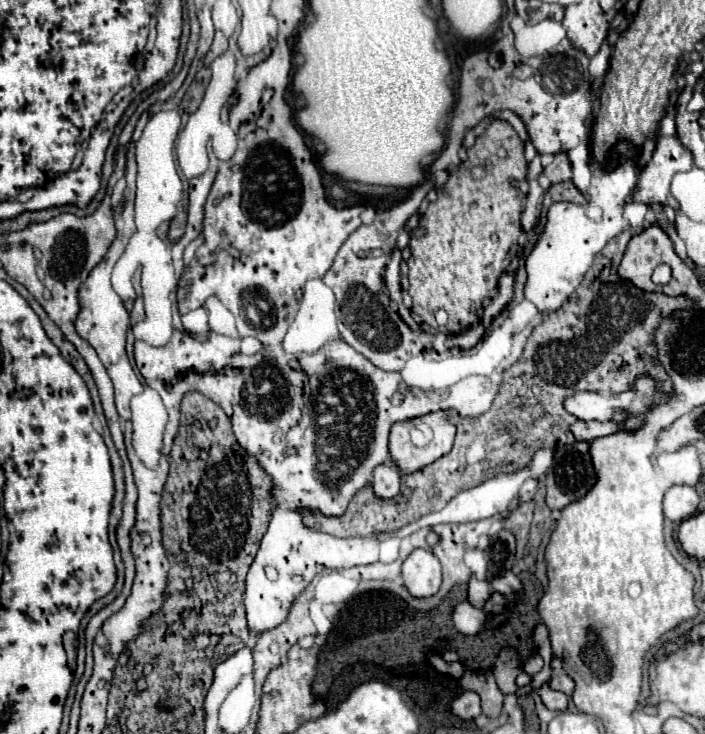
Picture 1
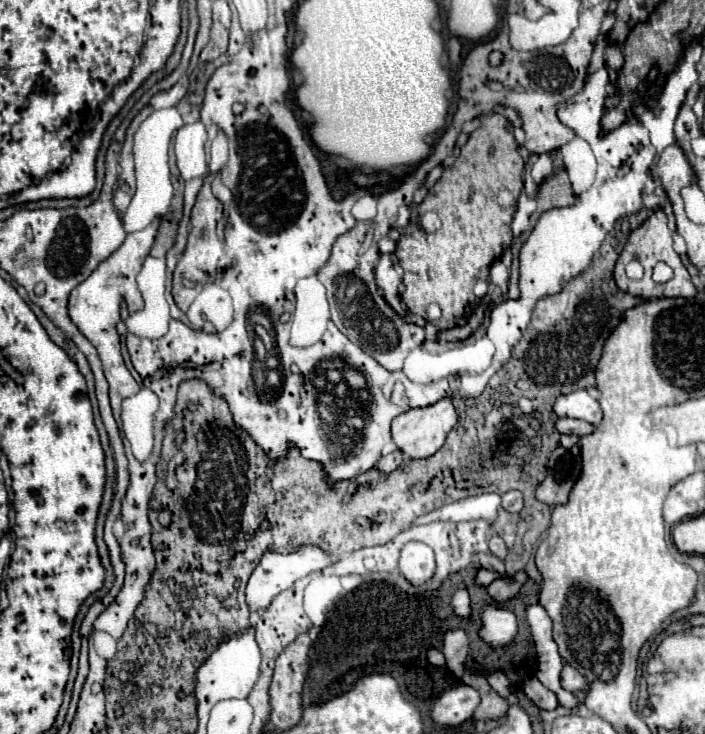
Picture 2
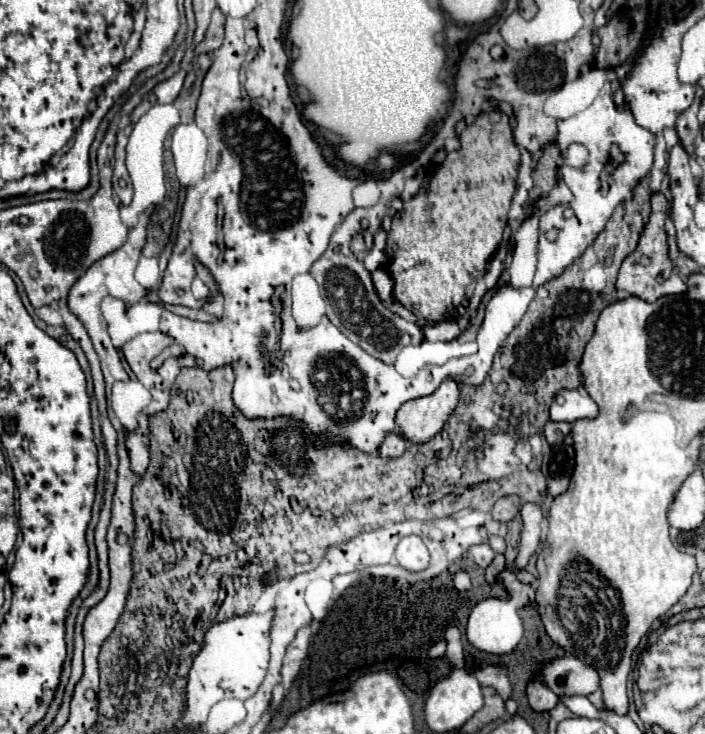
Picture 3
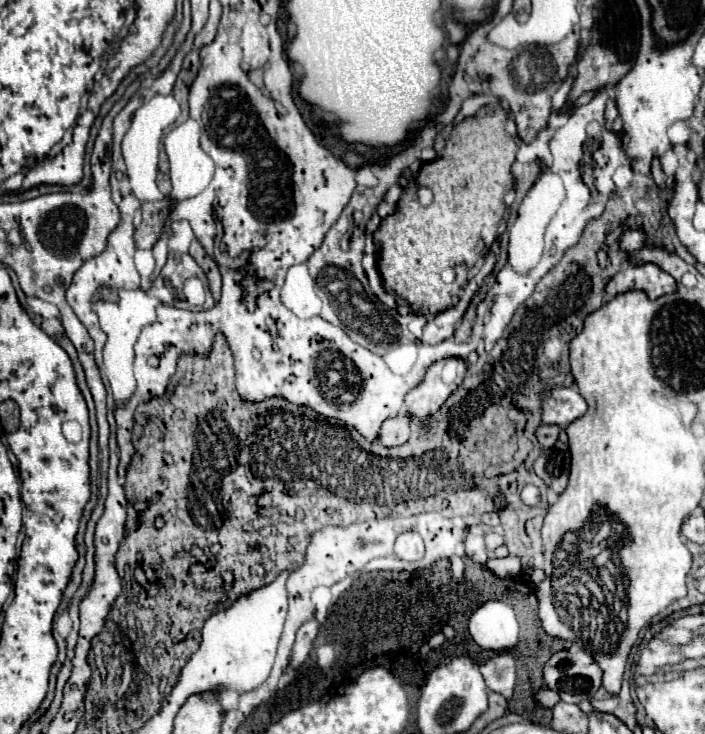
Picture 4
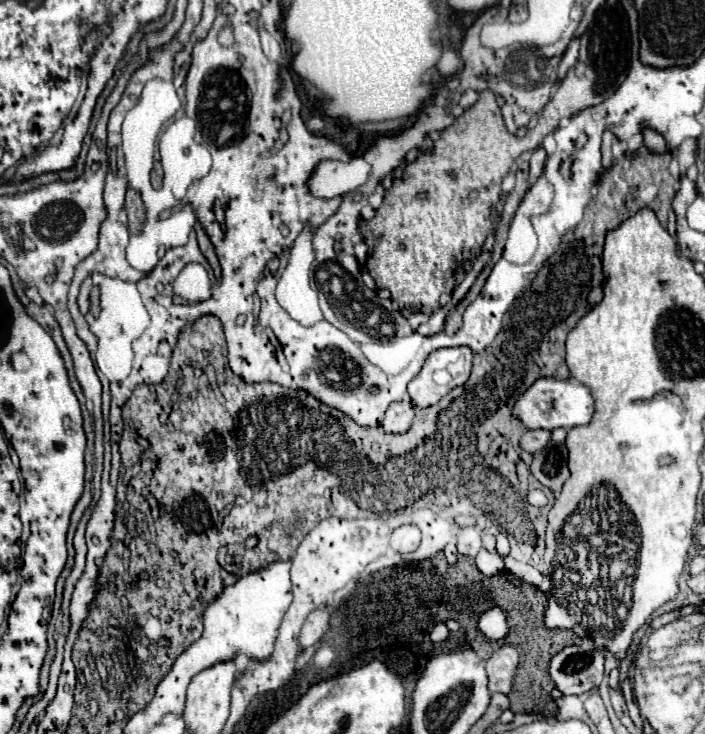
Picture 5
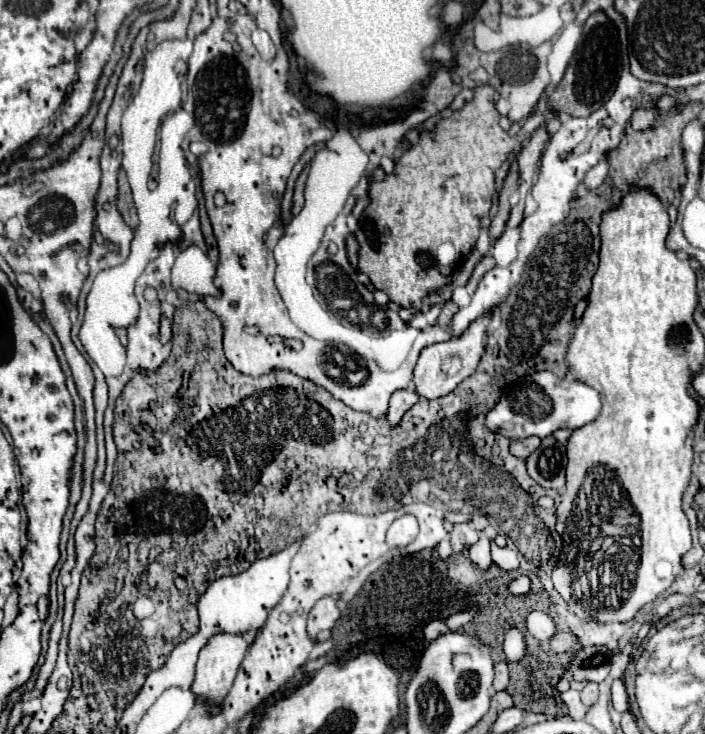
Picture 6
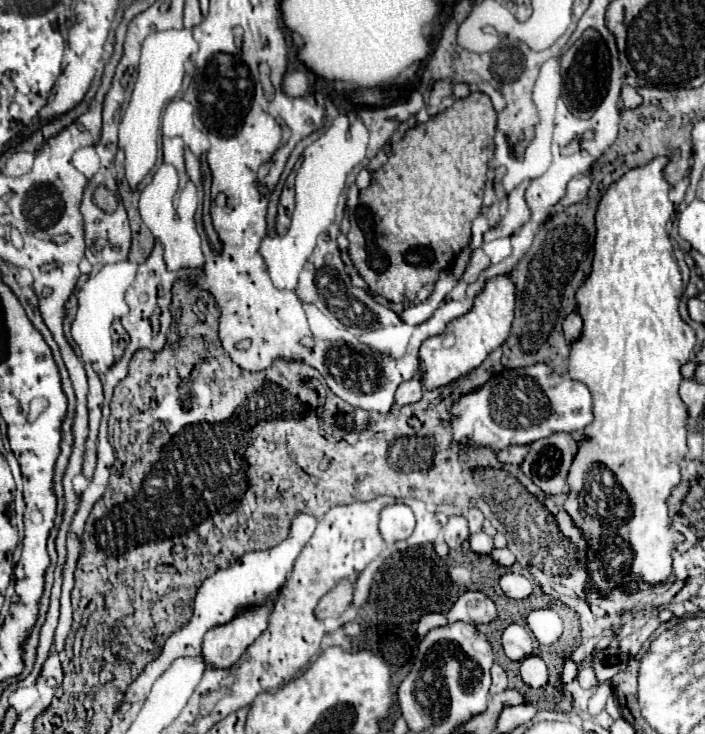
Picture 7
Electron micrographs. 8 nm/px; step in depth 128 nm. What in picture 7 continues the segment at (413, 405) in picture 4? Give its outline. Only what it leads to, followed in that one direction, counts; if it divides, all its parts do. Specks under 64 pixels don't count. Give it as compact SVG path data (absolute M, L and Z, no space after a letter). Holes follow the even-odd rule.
M496 276L492 280L486 282L484 292L480 292L480 296L474 300L474 308L452 320L446 326L446 332L442 336L434 336L428 338L422 346L420 346L420 380L424 384L426 390L436 390L442 388L454 380L458 380L460 376L470 374L474 368L478 368L486 356L496 350L510 332L510 324L514 318L514 280L512 276Z

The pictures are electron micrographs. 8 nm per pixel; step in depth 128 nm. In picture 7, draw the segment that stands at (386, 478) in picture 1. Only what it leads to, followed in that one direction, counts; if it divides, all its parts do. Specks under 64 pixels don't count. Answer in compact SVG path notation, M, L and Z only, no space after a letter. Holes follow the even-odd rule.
M408 380L408 382L404 382L404 384L398 386L396 396L394 396L394 404L398 408L402 408L406 404L414 404L414 402L418 402L422 398L422 390L424 388L422 388L420 380Z

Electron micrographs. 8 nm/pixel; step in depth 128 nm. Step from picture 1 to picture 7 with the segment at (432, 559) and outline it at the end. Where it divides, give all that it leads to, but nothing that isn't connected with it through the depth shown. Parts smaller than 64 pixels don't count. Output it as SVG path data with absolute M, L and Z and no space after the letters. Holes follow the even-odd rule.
M390 504L380 514L380 532L386 542L398 542L414 532L416 518L406 504Z

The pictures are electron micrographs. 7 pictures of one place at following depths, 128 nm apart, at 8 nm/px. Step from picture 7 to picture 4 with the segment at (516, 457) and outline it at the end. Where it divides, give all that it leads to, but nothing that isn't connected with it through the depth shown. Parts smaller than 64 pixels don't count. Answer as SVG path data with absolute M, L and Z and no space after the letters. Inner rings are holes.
M542 424L536 430L536 438L542 444L542 448L552 448L552 444L558 440L558 434L560 434L558 426L546 426L546 424Z

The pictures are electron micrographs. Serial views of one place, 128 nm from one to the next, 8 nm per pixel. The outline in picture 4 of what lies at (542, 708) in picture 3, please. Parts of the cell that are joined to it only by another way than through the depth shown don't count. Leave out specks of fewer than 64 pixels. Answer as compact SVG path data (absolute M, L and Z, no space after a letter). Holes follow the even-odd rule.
M542 688L534 694L534 700L544 708L552 708L560 700L560 696L556 696L556 692L552 692L550 688Z

